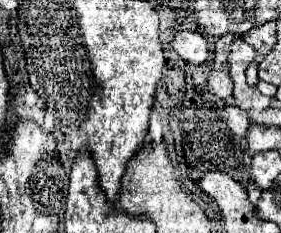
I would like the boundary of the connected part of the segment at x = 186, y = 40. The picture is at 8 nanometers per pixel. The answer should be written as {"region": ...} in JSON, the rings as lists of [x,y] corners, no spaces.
{"region":[[[177,31],[175,41],[173,41],[173,49],[179,53],[181,59],[195,63],[195,65],[205,63],[211,57],[211,49],[209,49],[207,39],[197,31]]]}

